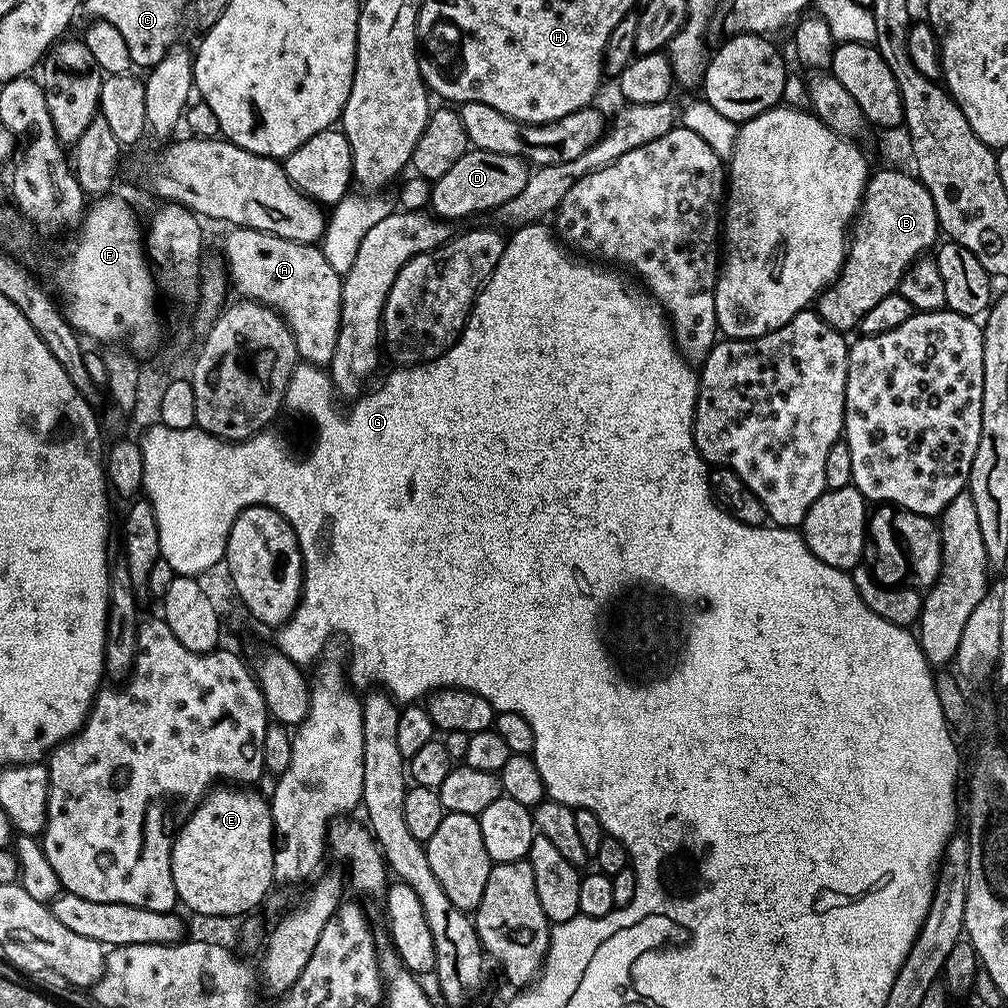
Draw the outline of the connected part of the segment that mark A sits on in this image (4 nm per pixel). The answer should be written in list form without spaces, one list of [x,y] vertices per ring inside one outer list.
[[[233,227],[231,231],[224,240],[231,291],[233,288],[243,299],[257,300],[275,310],[291,330],[296,355],[303,363],[327,365],[334,358],[334,346],[338,346],[344,282],[341,273],[326,262],[323,247],[290,242],[249,228]]]

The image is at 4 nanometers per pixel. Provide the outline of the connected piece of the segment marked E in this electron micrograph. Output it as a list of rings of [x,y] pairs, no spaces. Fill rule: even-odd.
[[[220,786],[205,796],[192,817],[180,825],[172,841],[172,877],[177,901],[200,916],[240,916],[256,908],[274,888],[272,806],[254,790],[244,786]]]

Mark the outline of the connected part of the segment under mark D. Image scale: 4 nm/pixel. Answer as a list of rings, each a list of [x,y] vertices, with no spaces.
[[[469,150],[442,174],[430,188],[430,212],[431,215],[449,222],[464,220],[467,216],[476,216],[479,212],[491,213],[501,208],[510,198],[515,198],[528,181],[530,168],[525,161],[518,156],[510,154],[494,154],[493,152],[481,152]]]

